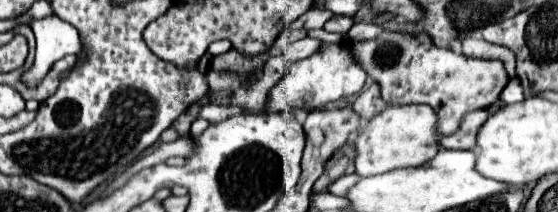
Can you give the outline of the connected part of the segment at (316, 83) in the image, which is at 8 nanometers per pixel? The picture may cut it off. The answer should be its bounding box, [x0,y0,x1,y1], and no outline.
[268,42,366,112]

